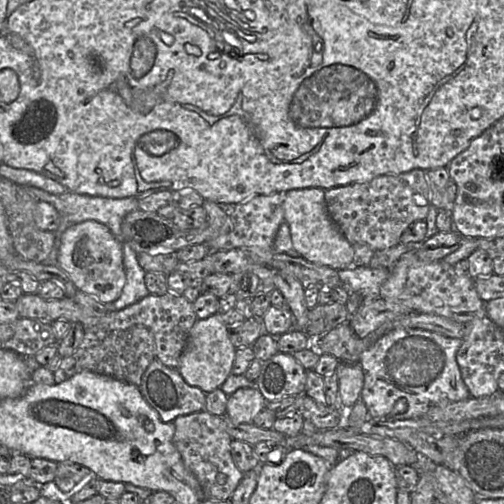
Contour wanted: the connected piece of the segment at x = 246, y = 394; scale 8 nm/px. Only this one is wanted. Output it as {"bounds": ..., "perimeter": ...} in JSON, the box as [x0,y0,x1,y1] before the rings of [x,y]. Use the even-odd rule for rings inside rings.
{"bounds":[225,388,265,424],"perimeter":[[[239,388],[228,396],[225,415],[235,424],[252,423],[265,406],[258,388]]]}

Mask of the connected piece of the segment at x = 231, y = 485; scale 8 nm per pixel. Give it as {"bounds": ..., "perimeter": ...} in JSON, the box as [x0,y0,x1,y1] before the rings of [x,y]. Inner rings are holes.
{"bounds":[173,411,244,501],"perimeter":[[[207,411],[178,416],[174,421],[173,443],[179,451],[186,468],[193,473],[204,493],[213,501],[230,499],[244,473],[235,465],[231,455],[231,441],[223,417]]]}

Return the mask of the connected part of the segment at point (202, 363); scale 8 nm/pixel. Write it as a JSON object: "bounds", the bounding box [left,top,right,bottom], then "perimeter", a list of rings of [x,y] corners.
{"bounds":[177,313,235,394],"perimeter":[[[216,313],[208,318],[198,319],[190,330],[177,370],[186,383],[198,387],[207,394],[220,388],[231,374],[235,350],[221,314]]]}

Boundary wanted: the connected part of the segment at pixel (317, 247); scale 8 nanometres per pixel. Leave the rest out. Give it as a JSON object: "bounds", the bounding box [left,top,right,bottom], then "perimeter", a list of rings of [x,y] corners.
{"bounds":[284,187,353,270],"perimeter":[[[319,187],[292,189],[284,194],[284,222],[290,227],[293,246],[299,256],[336,270],[353,265],[353,245],[345,238],[328,214],[324,191]]]}

